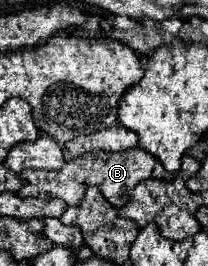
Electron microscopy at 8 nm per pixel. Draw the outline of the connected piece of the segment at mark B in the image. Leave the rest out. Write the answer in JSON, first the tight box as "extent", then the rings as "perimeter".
{"extent":[17,148,169,206],"perimeter":[[[131,148],[127,152],[103,152],[103,150],[95,150],[95,152],[87,152],[75,160],[69,160],[61,170],[25,170],[21,172],[21,178],[25,180],[25,186],[17,192],[17,196],[33,196],[33,198],[61,198],[65,204],[75,206],[81,202],[85,188],[95,184],[99,186],[99,190],[103,192],[103,196],[115,206],[123,206],[129,192],[143,180],[149,178],[165,178],[165,174],[169,174],[163,164],[151,156],[149,152],[141,150],[141,148]]]}

